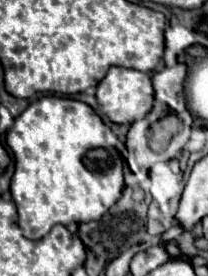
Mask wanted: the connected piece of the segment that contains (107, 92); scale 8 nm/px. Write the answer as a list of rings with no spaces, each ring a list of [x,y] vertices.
[[[111,67],[105,79],[97,85],[99,109],[113,123],[133,123],[143,119],[155,101],[155,89],[149,73],[137,69]]]

